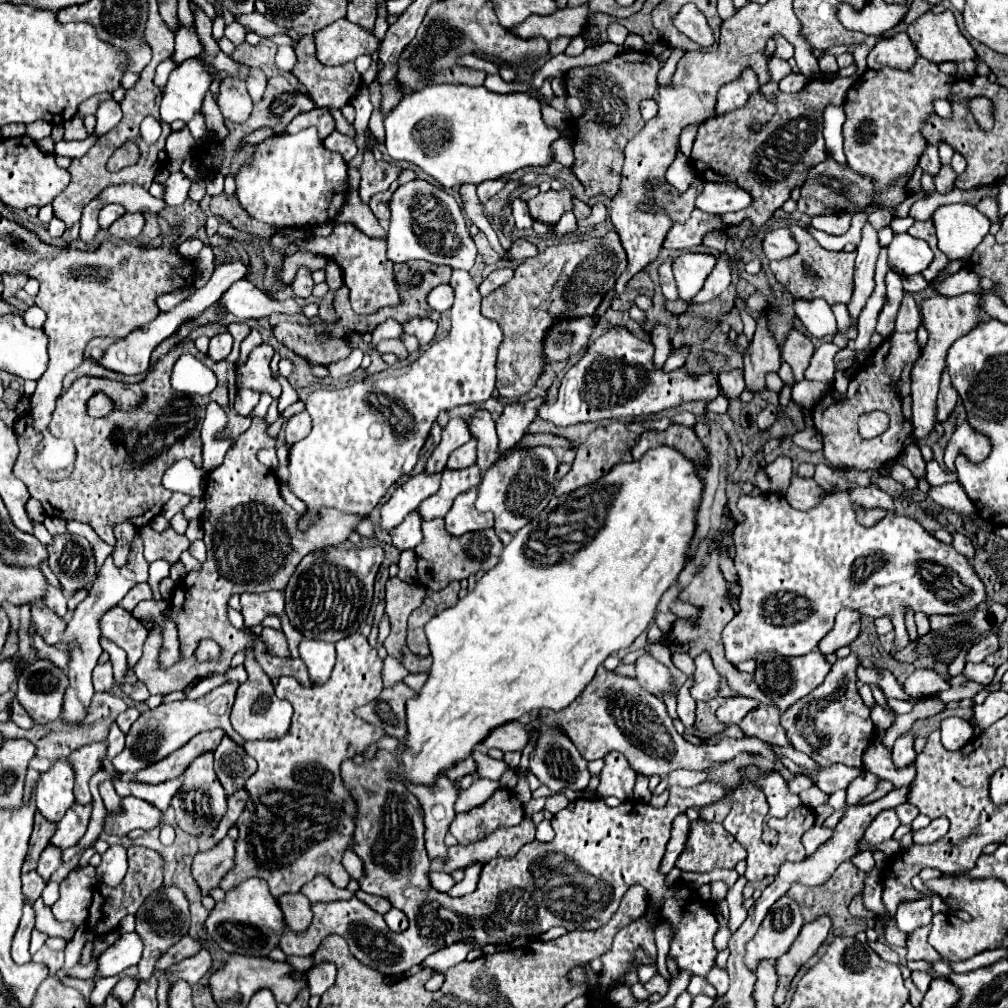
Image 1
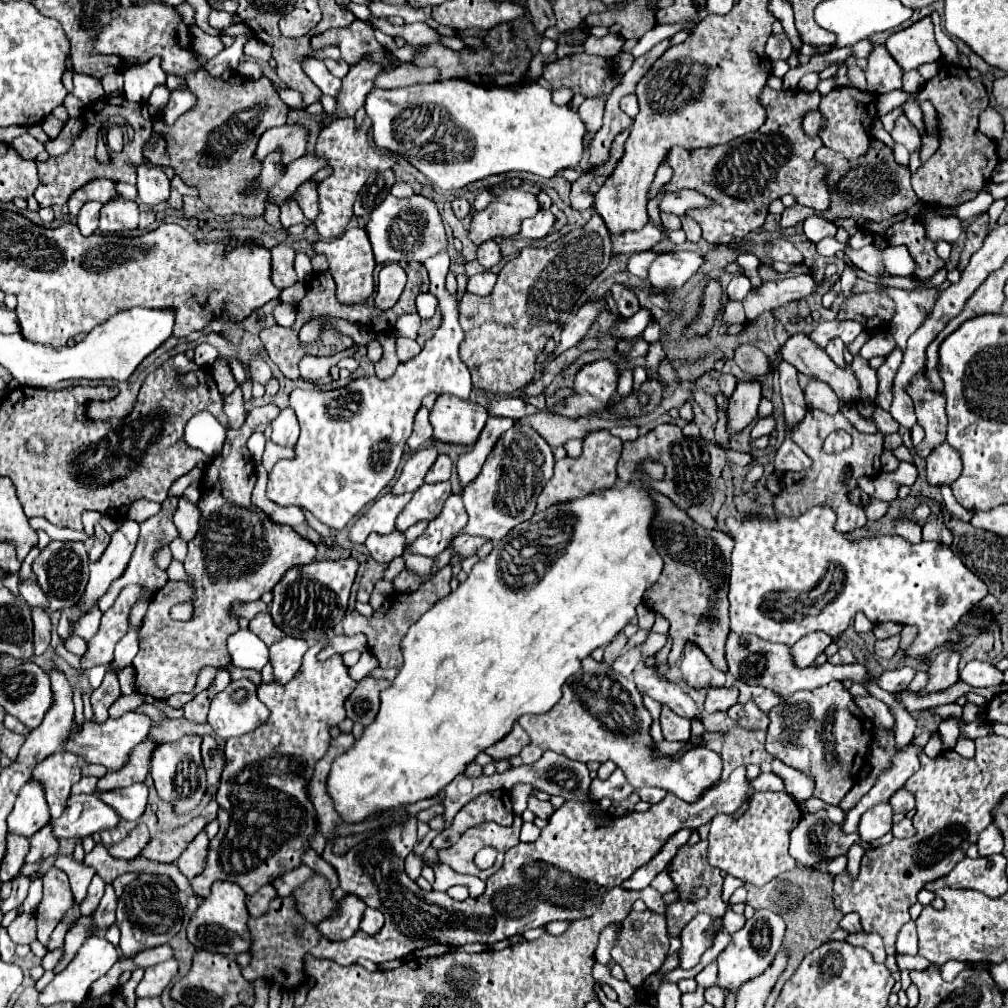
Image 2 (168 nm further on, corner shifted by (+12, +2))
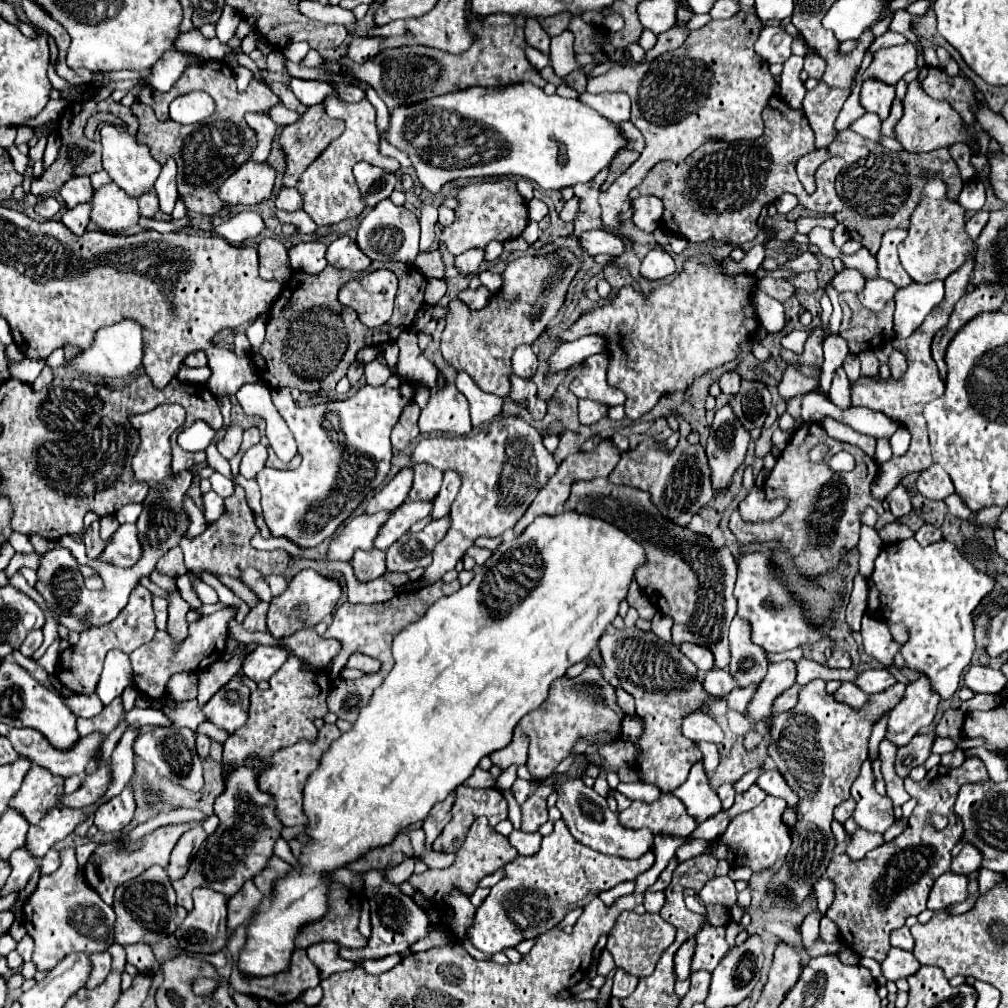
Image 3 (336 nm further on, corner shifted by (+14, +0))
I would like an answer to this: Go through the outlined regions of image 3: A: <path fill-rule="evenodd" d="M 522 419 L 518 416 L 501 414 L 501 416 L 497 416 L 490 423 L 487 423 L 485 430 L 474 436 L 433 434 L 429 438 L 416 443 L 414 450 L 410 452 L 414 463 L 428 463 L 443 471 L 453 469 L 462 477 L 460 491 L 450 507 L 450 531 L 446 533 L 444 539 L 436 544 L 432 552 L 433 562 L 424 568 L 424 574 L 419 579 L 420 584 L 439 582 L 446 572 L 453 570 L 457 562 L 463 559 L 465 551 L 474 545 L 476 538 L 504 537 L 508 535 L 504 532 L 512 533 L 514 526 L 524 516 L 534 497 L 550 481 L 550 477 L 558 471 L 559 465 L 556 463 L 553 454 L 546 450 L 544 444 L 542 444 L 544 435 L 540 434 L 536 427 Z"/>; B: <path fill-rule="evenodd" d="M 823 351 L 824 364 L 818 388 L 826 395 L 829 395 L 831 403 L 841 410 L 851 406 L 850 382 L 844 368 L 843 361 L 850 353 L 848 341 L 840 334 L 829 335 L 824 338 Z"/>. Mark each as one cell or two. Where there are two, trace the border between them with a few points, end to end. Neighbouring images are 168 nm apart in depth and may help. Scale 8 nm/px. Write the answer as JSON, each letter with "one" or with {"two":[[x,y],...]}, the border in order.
{"A":"one","B":{"two":[[841,367],[833,373],[831,385],[828,389],[829,394]]}}

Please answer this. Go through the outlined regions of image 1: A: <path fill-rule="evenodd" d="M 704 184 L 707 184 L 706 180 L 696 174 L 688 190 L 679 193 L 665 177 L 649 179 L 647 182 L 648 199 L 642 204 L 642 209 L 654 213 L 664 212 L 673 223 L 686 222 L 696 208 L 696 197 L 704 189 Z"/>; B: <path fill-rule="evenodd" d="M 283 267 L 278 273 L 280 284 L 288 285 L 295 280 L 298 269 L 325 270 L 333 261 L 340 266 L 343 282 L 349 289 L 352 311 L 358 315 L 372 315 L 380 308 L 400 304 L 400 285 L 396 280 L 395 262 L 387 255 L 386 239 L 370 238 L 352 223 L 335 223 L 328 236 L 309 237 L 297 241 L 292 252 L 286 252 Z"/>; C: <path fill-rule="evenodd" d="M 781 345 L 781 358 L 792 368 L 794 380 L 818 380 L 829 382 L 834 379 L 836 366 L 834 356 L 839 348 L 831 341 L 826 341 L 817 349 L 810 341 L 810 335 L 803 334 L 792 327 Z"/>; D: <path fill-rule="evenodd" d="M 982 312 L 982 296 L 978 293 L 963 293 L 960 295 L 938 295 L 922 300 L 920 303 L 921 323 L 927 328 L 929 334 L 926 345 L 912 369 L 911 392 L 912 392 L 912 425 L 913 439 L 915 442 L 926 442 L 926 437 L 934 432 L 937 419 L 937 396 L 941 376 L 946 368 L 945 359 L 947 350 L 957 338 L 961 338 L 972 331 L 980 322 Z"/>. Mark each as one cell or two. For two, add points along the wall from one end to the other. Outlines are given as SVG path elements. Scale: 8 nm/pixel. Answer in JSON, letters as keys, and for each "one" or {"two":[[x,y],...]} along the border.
{"A":"one","B":{"two":[[295,248],[319,253],[330,261]]},"C":{"two":[[815,349],[803,373],[805,377]]},"D":"one"}

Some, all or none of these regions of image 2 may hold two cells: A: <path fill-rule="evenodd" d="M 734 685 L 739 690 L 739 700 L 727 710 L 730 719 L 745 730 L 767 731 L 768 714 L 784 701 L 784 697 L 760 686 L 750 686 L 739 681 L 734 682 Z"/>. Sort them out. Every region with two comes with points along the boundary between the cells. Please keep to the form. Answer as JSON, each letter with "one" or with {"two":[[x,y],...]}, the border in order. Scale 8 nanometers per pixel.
{"A":{"two":[[738,703],[752,700],[767,714]]}}

